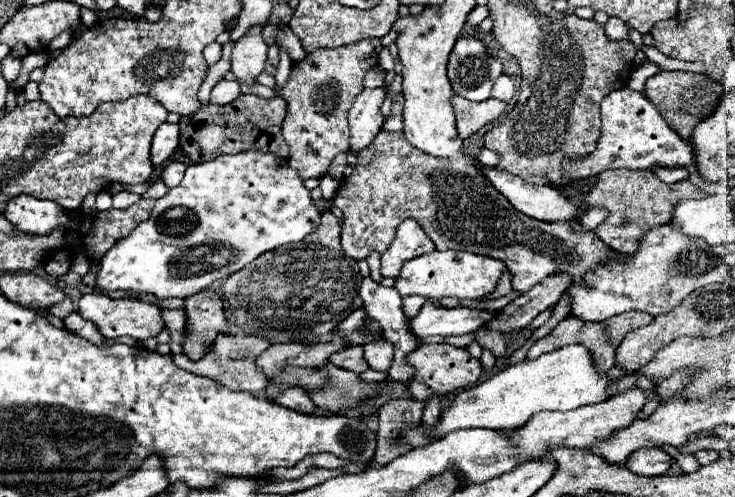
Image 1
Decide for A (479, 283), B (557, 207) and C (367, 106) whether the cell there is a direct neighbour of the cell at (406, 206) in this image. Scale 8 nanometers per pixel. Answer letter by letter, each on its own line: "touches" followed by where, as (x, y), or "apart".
A: touches (475, 253)
B: touches (516, 208)
C: touches (370, 142)

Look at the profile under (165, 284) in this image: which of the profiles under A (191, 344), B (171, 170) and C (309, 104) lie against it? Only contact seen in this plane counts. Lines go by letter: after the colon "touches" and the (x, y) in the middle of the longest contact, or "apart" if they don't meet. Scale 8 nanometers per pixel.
A: touches (195, 293)
B: touches (180, 180)
C: touches (295, 170)

